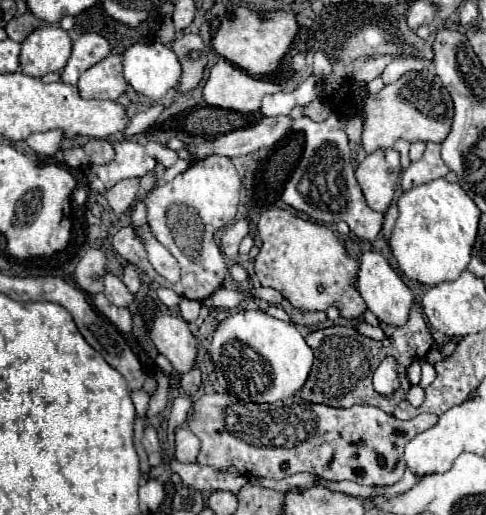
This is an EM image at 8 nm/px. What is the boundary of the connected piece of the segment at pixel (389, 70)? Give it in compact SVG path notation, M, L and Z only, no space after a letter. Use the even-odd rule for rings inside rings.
M408 56L408 58L394 58L386 68L384 72L380 74L382 82L384 84L390 84L390 82L396 82L402 74L410 72L410 70L422 70L426 66L430 66L432 62L428 60L414 60L414 56Z

